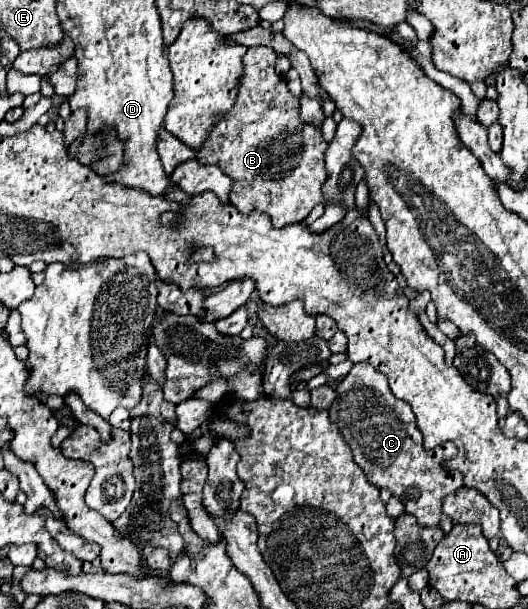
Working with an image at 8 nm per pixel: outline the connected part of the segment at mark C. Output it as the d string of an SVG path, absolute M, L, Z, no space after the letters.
M367 362L355 364L335 386L335 394L329 408L329 420L339 426L341 436L353 452L353 460L363 468L367 482L379 490L387 488L395 498L401 498L405 512L415 516L419 526L439 526L443 498L463 488L463 476L441 464L445 458L457 454L455 444L445 442L433 450L425 450L411 406L397 400L389 390L387 378L373 370L373 366L367 366Z

